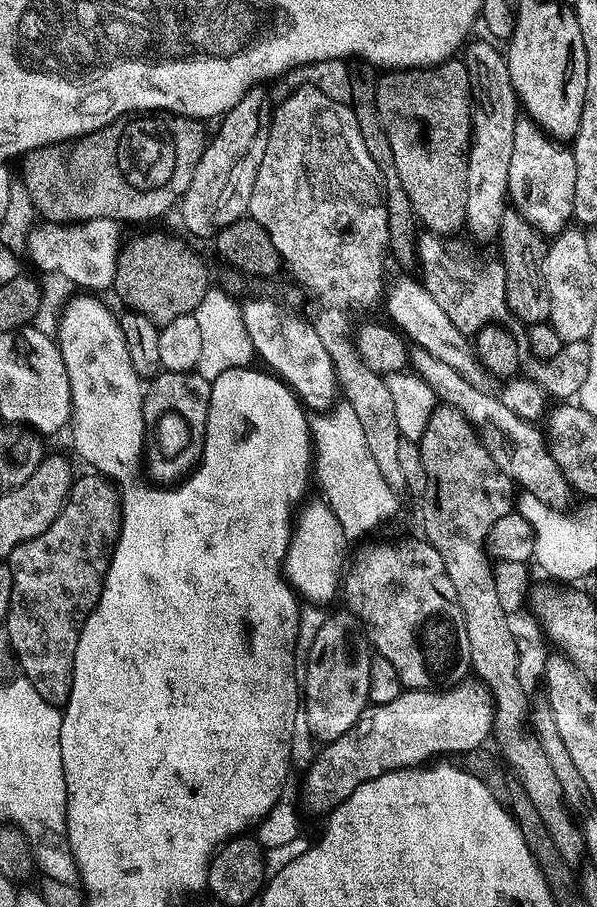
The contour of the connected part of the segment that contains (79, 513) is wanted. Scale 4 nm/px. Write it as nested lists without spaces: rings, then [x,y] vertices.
[[[88,474],[75,481],[68,494],[68,502],[56,521],[45,532],[29,540],[23,540],[7,557],[12,568],[14,590],[10,598],[10,610],[6,627],[8,640],[16,651],[15,663],[22,676],[28,679],[46,702],[63,706],[68,703],[72,689],[72,659],[80,637],[82,617],[91,612],[100,600],[108,563],[120,537],[122,496],[113,481],[100,474]]]

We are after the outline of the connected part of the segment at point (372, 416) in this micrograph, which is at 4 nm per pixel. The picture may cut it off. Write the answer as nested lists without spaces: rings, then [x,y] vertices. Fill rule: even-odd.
[[[328,306],[325,309],[325,312],[314,316],[312,320],[314,330],[318,330],[318,338],[322,346],[326,346],[326,354],[330,354],[337,381],[342,385],[342,394],[344,392],[352,403],[349,404],[350,411],[358,418],[366,434],[366,446],[370,446],[370,455],[374,457],[374,462],[378,462],[378,470],[382,470],[382,478],[386,478],[391,488],[403,489],[406,477],[402,474],[398,458],[398,446],[402,437],[398,426],[398,414],[394,414],[394,397],[390,395],[387,379],[381,373],[370,370],[366,362],[362,362],[352,337],[353,325],[348,325],[349,313],[335,306]]]

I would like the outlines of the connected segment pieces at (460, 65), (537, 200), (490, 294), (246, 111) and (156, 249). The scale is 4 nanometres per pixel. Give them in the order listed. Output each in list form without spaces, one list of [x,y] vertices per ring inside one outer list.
[[[453,58],[441,62],[444,68],[456,68],[456,72],[440,72],[440,65],[434,64],[430,68],[402,68],[388,70],[378,79],[378,114],[382,118],[382,126],[386,126],[386,138],[390,138],[390,146],[394,150],[394,166],[398,166],[398,178],[402,178],[402,190],[410,194],[410,202],[416,211],[417,221],[429,228],[429,233],[440,238],[451,237],[451,232],[456,232],[465,227],[466,218],[466,170],[468,169],[468,149],[472,142],[472,87],[468,77],[468,65],[463,59]]]
[[[517,119],[514,126],[514,154],[510,154],[510,204],[545,237],[551,238],[563,232],[573,219],[575,173],[574,158],[567,147],[541,132],[533,120]]]
[[[429,237],[418,248],[418,258],[421,269],[424,268],[424,276],[422,282],[428,293],[431,294],[432,300],[438,303],[442,310],[446,310],[447,318],[463,337],[470,338],[476,335],[484,327],[489,324],[500,324],[507,332],[512,331],[512,324],[517,324],[519,319],[510,310],[506,302],[506,274],[503,261],[482,260],[472,257],[470,249],[460,244],[455,246],[454,241],[440,241],[437,237]]]
[[[257,86],[248,91],[229,112],[224,113],[219,121],[220,129],[213,140],[211,137],[205,143],[202,158],[194,170],[194,178],[190,178],[190,186],[185,190],[178,205],[189,233],[215,237],[216,233],[230,226],[230,222],[241,219],[247,213],[250,194],[254,190],[254,178],[258,178],[258,166],[262,166],[262,154],[266,154],[266,138],[270,134],[273,111],[274,104],[270,99],[269,89]]]
[[[140,236],[129,244],[127,241],[120,249],[114,285],[114,292],[124,299],[125,309],[150,318],[157,326],[193,315],[210,289],[207,266],[180,241],[182,239],[164,236]]]

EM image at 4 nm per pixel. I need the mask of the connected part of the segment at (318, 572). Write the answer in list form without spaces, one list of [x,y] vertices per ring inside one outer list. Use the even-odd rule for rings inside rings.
[[[327,503],[308,504],[301,512],[299,509],[288,542],[288,554],[282,565],[288,583],[303,599],[305,596],[316,604],[324,604],[335,596],[337,599],[342,588],[342,573],[346,568],[344,547],[349,547],[349,544],[348,535],[342,530],[334,510]]]

